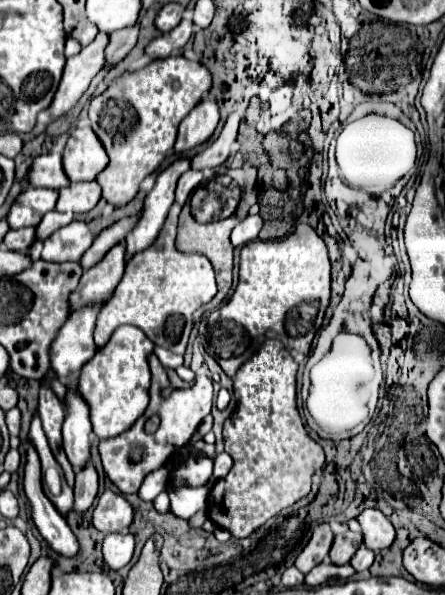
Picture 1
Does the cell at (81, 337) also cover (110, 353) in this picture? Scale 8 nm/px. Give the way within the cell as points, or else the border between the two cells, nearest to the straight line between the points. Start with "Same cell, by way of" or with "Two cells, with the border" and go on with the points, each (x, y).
Two cells, with the border (76, 377), (80, 374), (80, 371), (83, 369), (83, 366), (88, 361), (90, 361), (92, 357), (94, 357), (97, 349)

